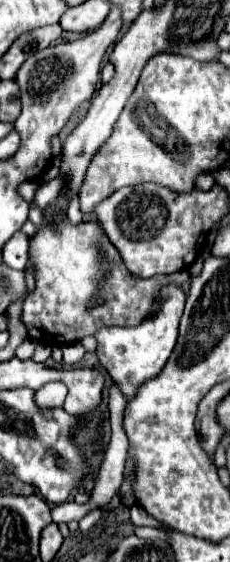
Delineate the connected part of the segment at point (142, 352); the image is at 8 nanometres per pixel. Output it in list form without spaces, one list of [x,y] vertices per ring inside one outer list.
[[[168,283],[162,285],[156,291],[154,307],[150,315],[136,327],[104,327],[96,331],[98,339],[98,361],[100,365],[110,373],[114,383],[122,389],[126,399],[134,397],[134,389],[142,385],[142,381],[148,381],[158,371],[162,371],[162,365],[166,365],[178,337],[178,323],[184,311],[186,295],[180,285]]]

